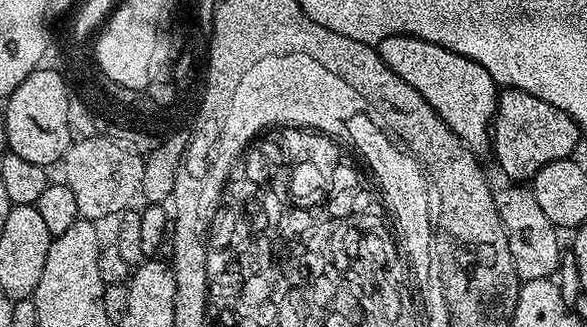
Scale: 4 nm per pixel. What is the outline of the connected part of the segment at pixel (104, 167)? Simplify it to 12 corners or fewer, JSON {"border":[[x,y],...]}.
{"border":[[108,137],[71,141],[61,177],[80,218],[131,209],[144,158]]}

